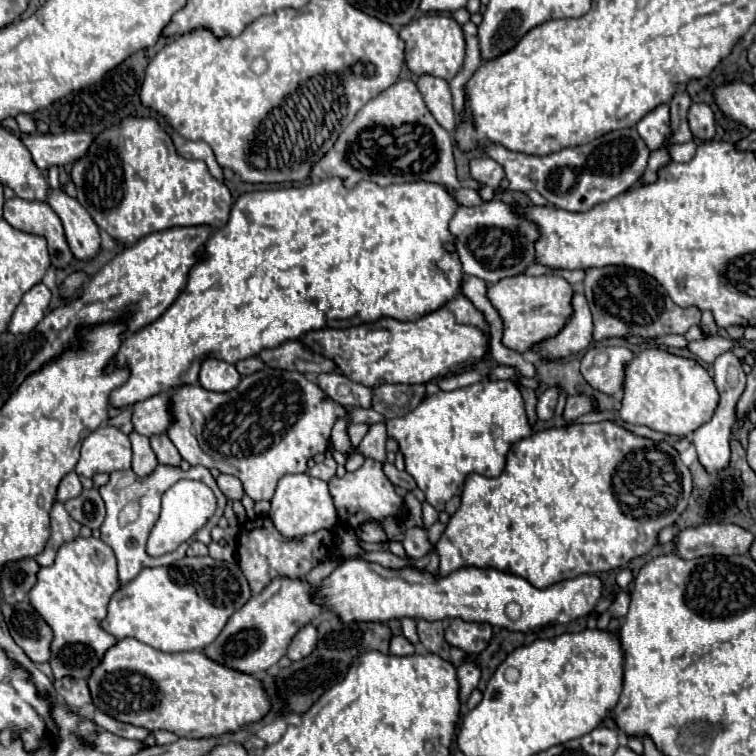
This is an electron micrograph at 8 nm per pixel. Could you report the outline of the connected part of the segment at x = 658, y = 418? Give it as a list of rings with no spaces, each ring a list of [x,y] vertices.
[[[646,348],[624,366],[624,374],[626,378],[624,378],[624,398],[622,398],[620,418],[628,424],[648,426],[656,432],[672,434],[672,436],[690,436],[698,426],[706,424],[712,418],[718,406],[718,390],[714,386],[714,380],[692,358],[674,356],[662,348]]]

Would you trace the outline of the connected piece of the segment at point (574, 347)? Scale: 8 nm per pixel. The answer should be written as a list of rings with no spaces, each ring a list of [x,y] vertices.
[[[574,292],[572,296],[572,316],[564,324],[564,328],[542,342],[538,342],[532,350],[542,360],[560,360],[570,354],[578,354],[592,344],[592,314],[586,304],[584,294]]]

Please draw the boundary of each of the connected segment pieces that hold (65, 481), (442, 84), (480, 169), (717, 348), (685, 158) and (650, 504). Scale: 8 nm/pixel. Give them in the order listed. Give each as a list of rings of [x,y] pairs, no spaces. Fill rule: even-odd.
[[[70,472],[70,474],[66,474],[62,478],[62,482],[58,486],[58,492],[56,492],[56,500],[58,502],[66,502],[70,498],[76,498],[80,492],[82,492],[82,484],[78,480],[78,474]]]
[[[422,74],[416,84],[424,96],[428,110],[434,114],[436,122],[448,132],[452,132],[456,126],[456,116],[454,116],[452,94],[448,88],[448,82],[430,74]]]
[[[474,158],[470,162],[470,172],[472,172],[472,178],[476,178],[478,182],[486,184],[486,188],[480,190],[484,200],[492,200],[494,198],[494,188],[506,176],[504,168],[492,158]]]
[[[719,335],[689,342],[687,349],[705,363],[712,364],[722,353],[731,350],[736,343]]]
[[[684,142],[684,144],[678,144],[674,146],[674,150],[670,150],[670,158],[674,162],[690,162],[690,158],[694,158],[696,154],[696,142]]]
[[[612,420],[596,422],[596,424],[566,424],[556,426],[548,430],[540,430],[528,438],[518,440],[508,458],[506,468],[498,478],[484,478],[480,474],[470,474],[466,478],[466,486],[462,492],[462,504],[456,510],[456,514],[450,518],[450,524],[446,526],[440,542],[436,544],[436,554],[440,556],[440,568],[438,574],[446,576],[462,566],[476,566],[476,568],[496,568],[502,572],[510,572],[516,576],[526,578],[532,586],[548,588],[560,580],[574,578],[580,574],[598,574],[612,568],[620,568],[622,564],[630,562],[632,558],[648,554],[656,546],[656,536],[662,528],[672,526],[680,514],[686,510],[688,500],[692,496],[692,476],[690,470],[680,462],[680,454],[668,444],[668,440],[648,440],[642,436],[632,434],[630,430],[614,424]]]

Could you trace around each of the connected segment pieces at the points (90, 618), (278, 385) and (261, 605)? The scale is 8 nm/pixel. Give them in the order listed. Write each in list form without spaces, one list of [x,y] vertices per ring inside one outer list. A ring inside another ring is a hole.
[[[74,538],[58,548],[54,564],[38,570],[38,582],[30,590],[30,604],[42,614],[42,618],[54,630],[52,658],[50,666],[54,678],[74,676],[88,678],[90,670],[98,666],[102,654],[114,646],[116,638],[100,628],[106,616],[108,602],[118,590],[118,572],[114,562],[114,552],[100,538]]]
[[[262,368],[262,370],[258,370],[258,372],[254,372],[254,374],[250,374],[250,376],[242,376],[242,380],[240,380],[240,384],[234,388],[234,390],[230,390],[230,392],[210,392],[210,390],[206,390],[206,388],[202,388],[200,384],[184,384],[184,386],[180,386],[180,388],[176,388],[174,392],[172,392],[172,398],[170,398],[170,412],[172,412],[172,424],[170,424],[170,428],[168,428],[168,436],[170,436],[170,440],[176,444],[176,448],[178,448],[178,452],[180,452],[180,456],[184,458],[184,460],[188,460],[190,462],[190,466],[198,466],[198,464],[202,464],[202,466],[206,466],[208,469],[218,468],[220,472],[226,472],[226,474],[234,474],[234,476],[238,476],[240,478],[240,482],[244,484],[244,492],[252,498],[252,500],[270,500],[272,496],[274,496],[274,490],[276,490],[276,484],[278,484],[278,480],[284,476],[284,474],[298,474],[298,472],[306,472],[308,470],[308,466],[306,466],[306,458],[312,458],[314,454],[318,454],[318,452],[326,452],[326,448],[328,448],[328,442],[330,442],[330,430],[332,430],[332,426],[334,426],[334,422],[336,422],[336,418],[338,416],[342,416],[342,418],[346,418],[346,412],[344,412],[344,408],[340,406],[340,404],[336,404],[334,400],[330,400],[314,382],[310,382],[304,374],[300,374],[300,372],[288,372],[288,370],[274,370],[274,368]],[[184,438],[190,438],[190,442],[194,442],[196,444],[196,448],[200,450],[200,452],[196,452],[196,450],[184,450]]]
[[[276,578],[262,590],[262,594],[252,596],[240,610],[236,610],[228,624],[224,626],[222,634],[204,648],[204,654],[232,670],[244,674],[256,674],[274,666],[284,654],[294,638],[294,634],[318,618],[322,610],[310,602],[310,584],[304,580],[290,580],[290,578]]]

